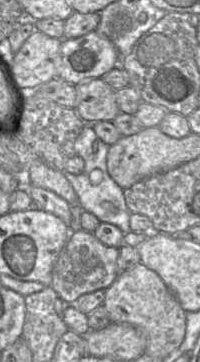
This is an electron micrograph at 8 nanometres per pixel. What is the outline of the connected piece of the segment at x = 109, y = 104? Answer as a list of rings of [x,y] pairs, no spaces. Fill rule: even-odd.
[[[102,78],[88,79],[75,87],[75,111],[85,124],[113,121],[120,113],[116,102],[116,90]]]

